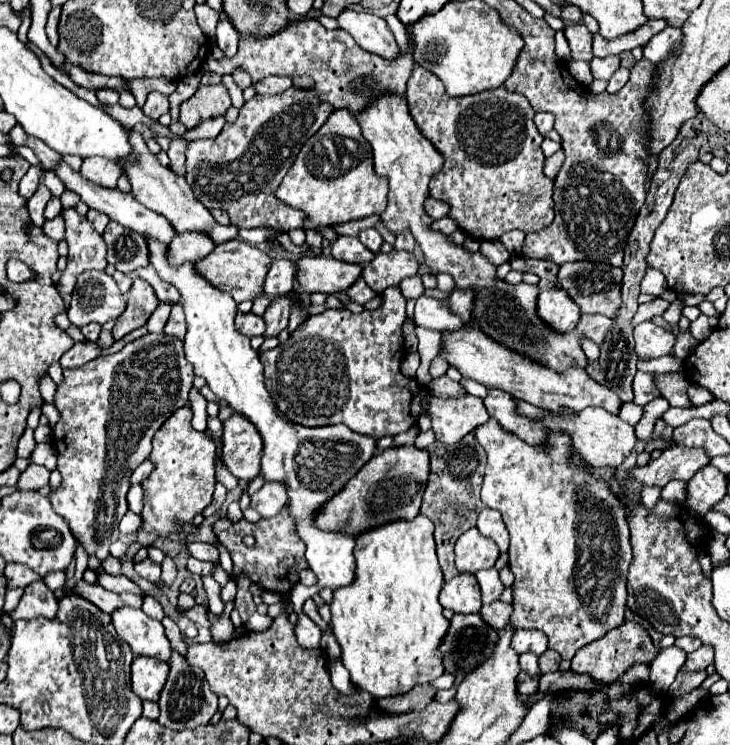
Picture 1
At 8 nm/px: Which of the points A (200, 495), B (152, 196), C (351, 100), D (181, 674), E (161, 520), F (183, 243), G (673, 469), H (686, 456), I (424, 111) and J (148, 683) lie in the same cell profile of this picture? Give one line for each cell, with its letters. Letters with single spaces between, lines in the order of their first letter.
A E
B
C
D
F
G H
I
J

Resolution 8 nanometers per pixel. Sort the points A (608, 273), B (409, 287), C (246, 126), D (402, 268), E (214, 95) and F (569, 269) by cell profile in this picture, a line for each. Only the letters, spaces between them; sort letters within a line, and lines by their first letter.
A F
B
C
D
E

